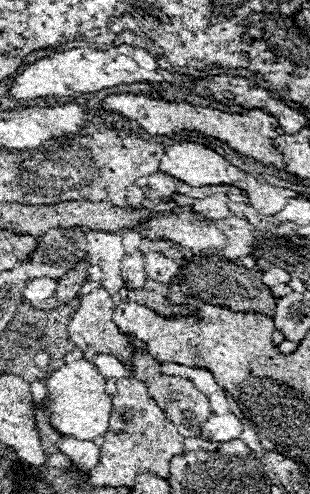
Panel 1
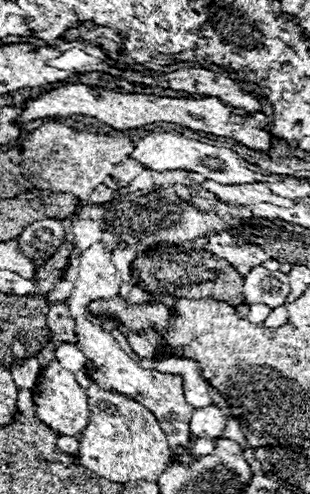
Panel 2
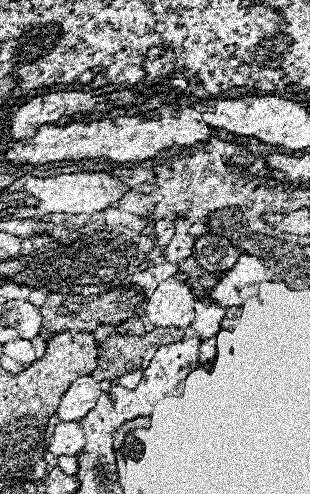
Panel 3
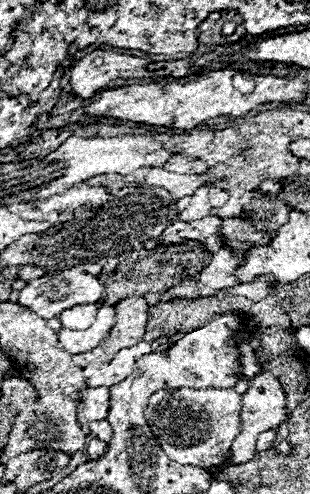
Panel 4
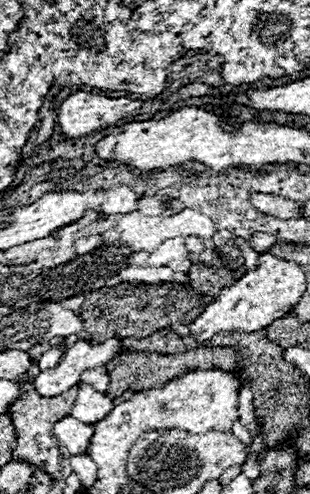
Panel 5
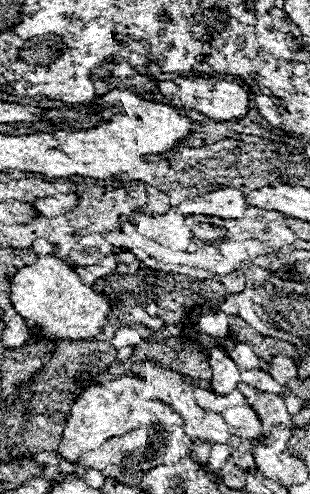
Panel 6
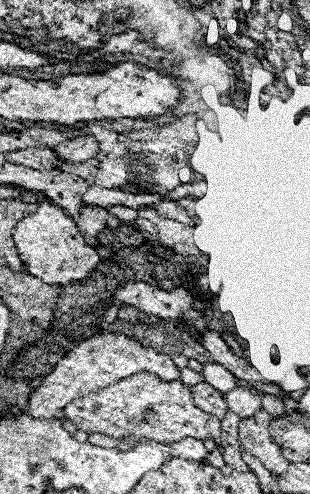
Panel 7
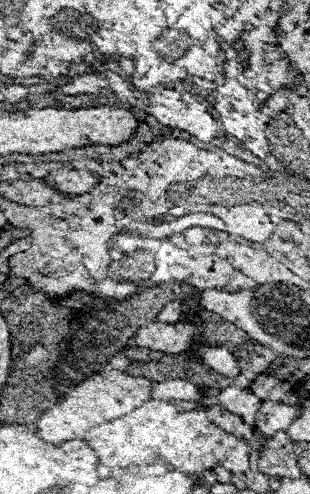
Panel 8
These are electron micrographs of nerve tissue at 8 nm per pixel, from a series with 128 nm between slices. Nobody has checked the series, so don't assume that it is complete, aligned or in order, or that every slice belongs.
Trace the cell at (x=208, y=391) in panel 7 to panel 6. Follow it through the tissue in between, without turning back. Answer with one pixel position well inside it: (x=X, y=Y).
(x=103, y=412)

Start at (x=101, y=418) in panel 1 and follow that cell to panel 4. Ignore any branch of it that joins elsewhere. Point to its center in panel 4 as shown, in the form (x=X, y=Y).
(x=263, y=410)

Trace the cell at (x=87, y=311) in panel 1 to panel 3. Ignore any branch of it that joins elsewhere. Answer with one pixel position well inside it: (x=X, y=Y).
(x=208, y=347)

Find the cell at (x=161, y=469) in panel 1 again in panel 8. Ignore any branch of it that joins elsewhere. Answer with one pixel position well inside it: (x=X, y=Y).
(x=158, y=433)

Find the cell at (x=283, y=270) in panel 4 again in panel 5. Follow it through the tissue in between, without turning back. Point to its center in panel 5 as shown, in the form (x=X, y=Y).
(x=266, y=293)

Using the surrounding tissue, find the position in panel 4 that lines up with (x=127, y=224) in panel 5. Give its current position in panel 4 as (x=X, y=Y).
(x=152, y=182)

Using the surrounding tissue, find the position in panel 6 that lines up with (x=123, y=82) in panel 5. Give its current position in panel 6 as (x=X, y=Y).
(x=187, y=62)

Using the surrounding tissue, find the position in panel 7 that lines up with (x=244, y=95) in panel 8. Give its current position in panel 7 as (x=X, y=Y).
(x=254, y=51)

